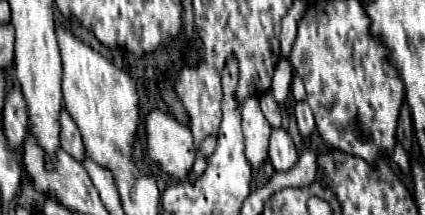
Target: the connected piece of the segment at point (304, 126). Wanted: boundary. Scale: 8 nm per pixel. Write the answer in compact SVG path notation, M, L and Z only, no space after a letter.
M297 102L295 106L295 118L297 118L297 126L299 126L299 134L311 136L311 132L315 130L315 120L313 120L313 112L309 108L307 102Z

